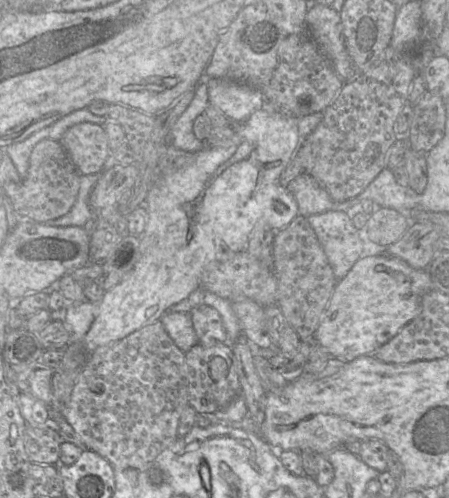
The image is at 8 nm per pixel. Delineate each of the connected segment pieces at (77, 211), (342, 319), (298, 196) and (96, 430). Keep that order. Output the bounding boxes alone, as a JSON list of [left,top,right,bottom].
[[44,172,101,229],[314,254,433,363],[286,173,360,217],[62,320,187,471]]

